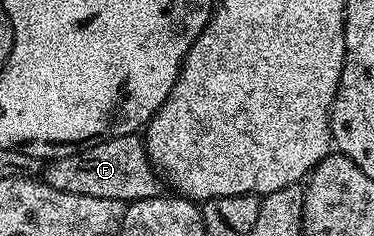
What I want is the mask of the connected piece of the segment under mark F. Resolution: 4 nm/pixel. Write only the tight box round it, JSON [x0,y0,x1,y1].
[41,134,161,205]

